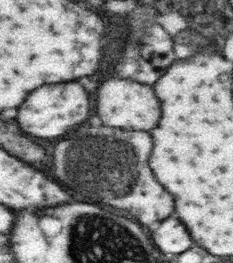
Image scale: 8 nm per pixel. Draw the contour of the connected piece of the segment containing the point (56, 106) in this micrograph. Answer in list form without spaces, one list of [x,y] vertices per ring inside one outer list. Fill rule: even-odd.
[[[72,81],[72,83],[40,87],[40,91],[34,91],[34,95],[28,97],[28,103],[24,103],[24,107],[20,107],[18,121],[24,131],[28,131],[36,137],[56,139],[56,137],[64,137],[66,133],[74,131],[74,127],[84,123],[90,117],[90,113],[92,113],[90,93],[84,89],[82,83]]]

